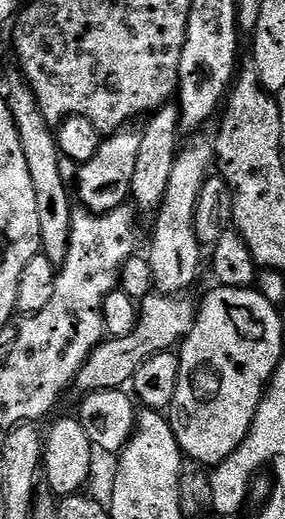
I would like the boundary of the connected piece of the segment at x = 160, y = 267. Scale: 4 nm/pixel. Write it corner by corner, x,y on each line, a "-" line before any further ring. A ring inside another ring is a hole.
192,136
192,138
181,145
174,168
170,172
170,180
166,183
166,196
162,196
162,204
156,210
154,221
156,227
152,230
152,243
146,249
146,257
150,260
150,268
154,271
154,287
159,293
183,295
184,290
196,278
196,273
200,270
200,253
202,247
198,236
194,232
194,208
198,208
198,192
202,192
202,184
210,177
210,170
214,162
214,142
211,137

